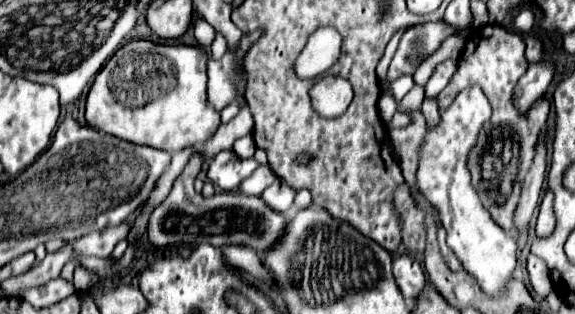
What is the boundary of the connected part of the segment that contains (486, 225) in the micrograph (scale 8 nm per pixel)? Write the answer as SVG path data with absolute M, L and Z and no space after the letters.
M469 86L469 88L461 90L459 96L453 100L453 104L449 108L441 110L439 124L433 130L427 130L423 144L419 146L419 168L417 168L415 186L417 186L417 192L425 198L425 202L429 202L435 208L435 212L439 214L441 226L447 230L447 246L457 254L463 268L479 282L479 286L483 288L485 294L499 296L505 290L503 286L505 286L507 278L515 270L517 244L515 244L515 238L511 234L507 234L505 230L501 230L493 222L489 212L483 208L483 204L477 196L477 190L471 186L471 172L467 168L469 152L473 150L473 144L477 144L477 136L481 134L481 128L485 128L485 124L489 120L491 120L491 108L489 108L489 100L481 92L481 88Z

